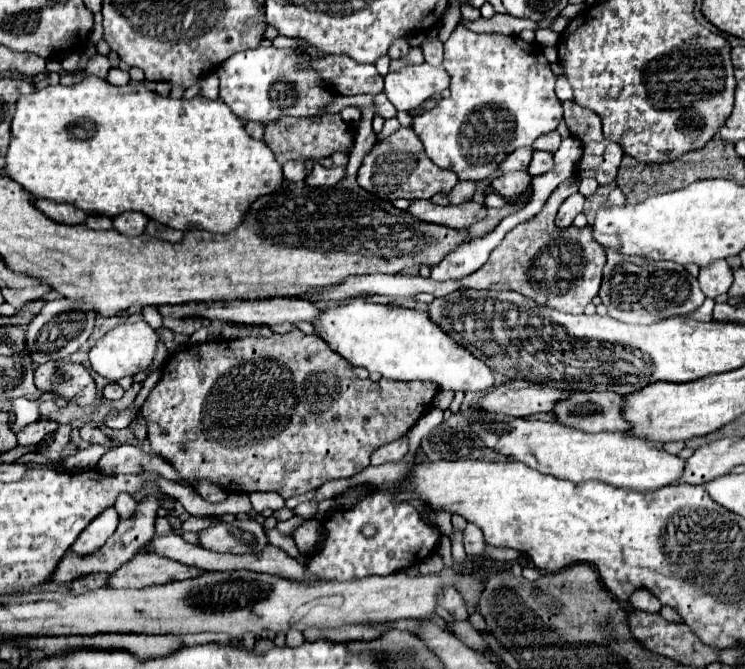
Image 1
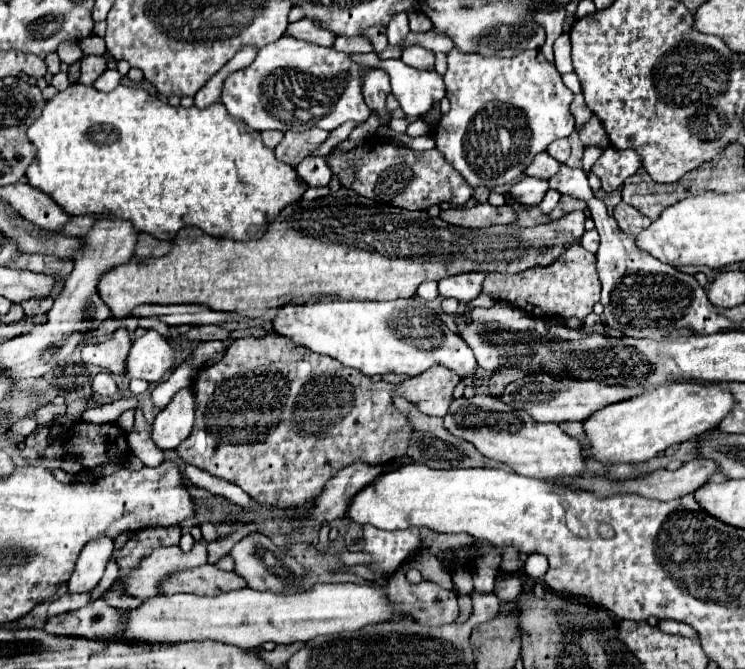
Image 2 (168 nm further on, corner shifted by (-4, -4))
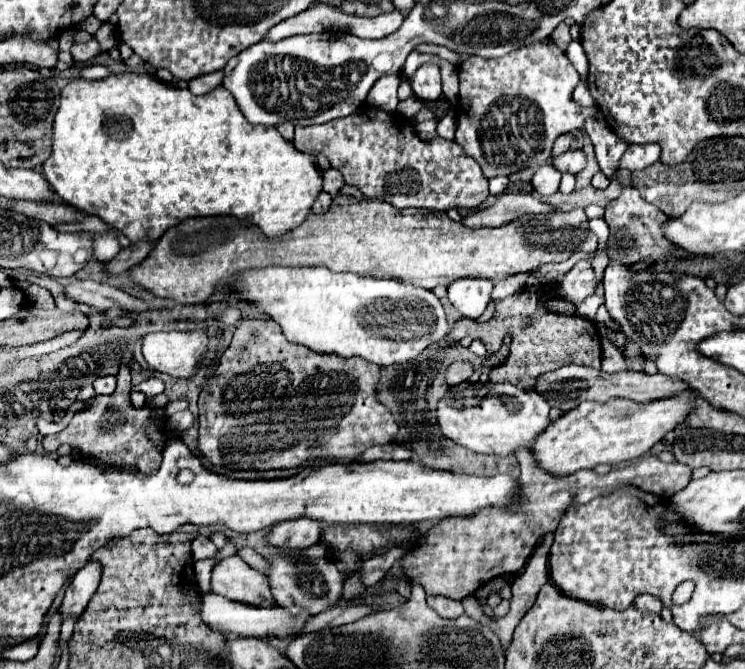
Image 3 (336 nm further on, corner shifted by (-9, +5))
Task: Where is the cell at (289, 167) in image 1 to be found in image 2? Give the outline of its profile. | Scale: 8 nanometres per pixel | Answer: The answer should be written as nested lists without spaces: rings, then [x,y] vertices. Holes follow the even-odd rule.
[[[304,158],[298,166],[296,172],[300,176],[300,180],[304,180],[308,186],[328,186],[332,172],[326,164],[324,158]]]

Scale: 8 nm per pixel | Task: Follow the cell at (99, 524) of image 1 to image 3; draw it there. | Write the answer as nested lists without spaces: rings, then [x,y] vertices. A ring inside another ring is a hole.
[[[87,561],[85,567],[75,573],[75,577],[71,579],[71,585],[65,591],[63,603],[61,603],[63,617],[69,617],[69,615],[79,617],[85,611],[89,599],[97,591],[101,573],[103,573],[103,569],[101,569],[99,561]]]

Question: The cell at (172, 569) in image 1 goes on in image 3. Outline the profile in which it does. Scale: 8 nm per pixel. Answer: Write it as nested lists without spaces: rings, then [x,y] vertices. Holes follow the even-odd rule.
[[[237,555],[227,557],[213,567],[211,591],[231,601],[247,601],[253,605],[267,605],[267,601],[273,601],[267,577],[251,569]]]

